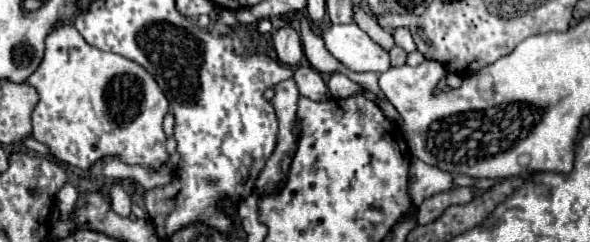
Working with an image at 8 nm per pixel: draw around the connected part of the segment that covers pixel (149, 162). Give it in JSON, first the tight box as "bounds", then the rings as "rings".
{"bounds":[28,23,170,171],"rings":[[[58,23],[46,37],[44,59],[40,67],[28,77],[28,83],[34,85],[40,93],[40,101],[32,111],[32,137],[38,143],[46,145],[56,161],[88,169],[104,155],[110,155],[118,157],[122,163],[140,165],[146,171],[156,171],[166,165],[168,151],[162,121],[164,115],[170,111],[170,105],[166,95],[160,91],[156,79],[136,61],[90,47],[72,23]]]}

